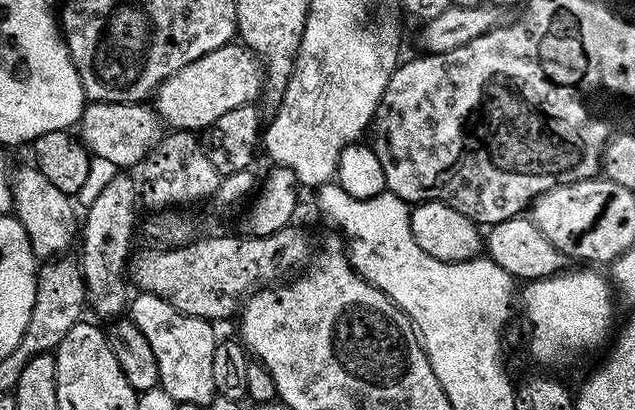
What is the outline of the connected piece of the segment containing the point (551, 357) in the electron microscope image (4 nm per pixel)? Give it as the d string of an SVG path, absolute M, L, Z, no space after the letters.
M593 267L573 268L577 269L570 268L553 277L528 282L522 293L520 290L519 301L525 304L528 328L534 329L533 333L531 331L528 334L527 348L530 355L541 364L538 366L561 365L584 349L597 349L601 344L604 346L614 332L615 289L610 278L606 274L604 277L601 274L604 272Z

